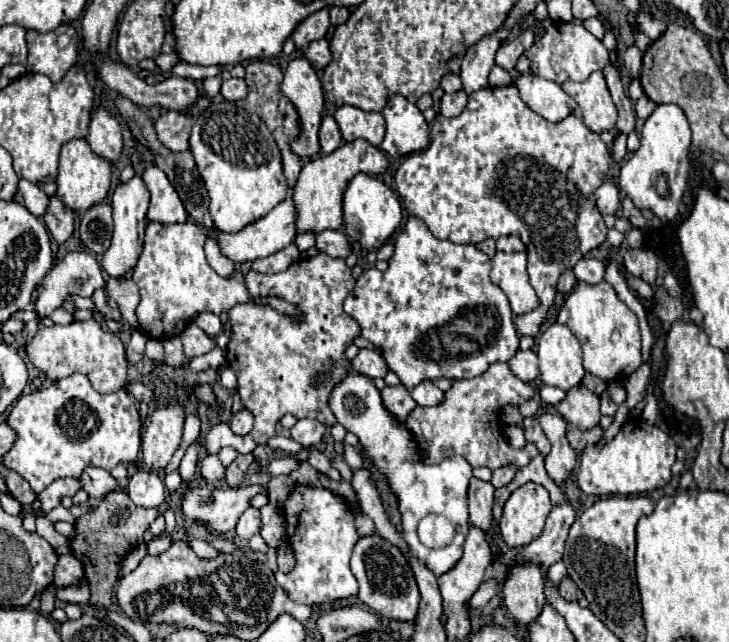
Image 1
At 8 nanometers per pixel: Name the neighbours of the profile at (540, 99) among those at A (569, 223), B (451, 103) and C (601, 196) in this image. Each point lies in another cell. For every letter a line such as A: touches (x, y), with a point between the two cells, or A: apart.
A: touches (538, 113)
B: apart
C: apart

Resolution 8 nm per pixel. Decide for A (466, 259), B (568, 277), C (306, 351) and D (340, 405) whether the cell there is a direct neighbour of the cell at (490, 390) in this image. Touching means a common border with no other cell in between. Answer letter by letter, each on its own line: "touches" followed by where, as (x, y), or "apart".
A: touches (482, 372)
B: apart
C: apart
D: touches (435, 463)

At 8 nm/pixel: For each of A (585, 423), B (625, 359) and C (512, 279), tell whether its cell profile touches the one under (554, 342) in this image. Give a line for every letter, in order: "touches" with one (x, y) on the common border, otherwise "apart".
A: touches (573, 387)
B: touches (578, 341)
C: apart

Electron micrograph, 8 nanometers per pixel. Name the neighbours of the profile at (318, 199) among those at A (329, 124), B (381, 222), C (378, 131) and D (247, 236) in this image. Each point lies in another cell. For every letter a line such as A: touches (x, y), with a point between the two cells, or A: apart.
A: touches (333, 151)
B: touches (344, 190)
C: touches (362, 139)
D: touches (294, 213)

